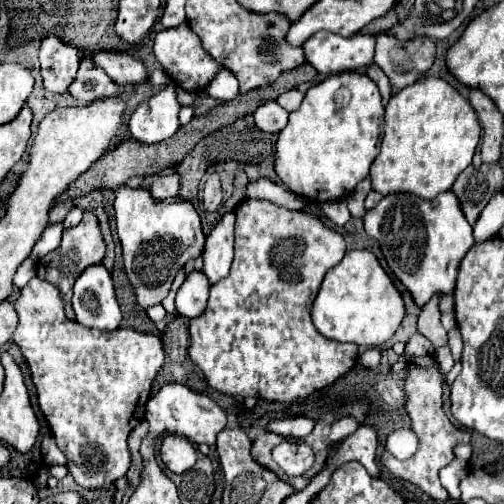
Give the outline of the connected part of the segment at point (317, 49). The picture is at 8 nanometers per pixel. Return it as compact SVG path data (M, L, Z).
M317 32L311 36L305 46L305 60L319 72L319 74L339 74L345 70L357 70L373 62L375 40L373 36L355 34L349 38L331 34L331 32Z

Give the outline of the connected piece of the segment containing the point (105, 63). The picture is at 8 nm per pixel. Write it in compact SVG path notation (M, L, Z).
M99 50L93 52L91 58L103 72L107 72L119 86L127 84L141 84L147 80L147 72L143 68L141 60L135 60L127 52L117 52L117 50Z

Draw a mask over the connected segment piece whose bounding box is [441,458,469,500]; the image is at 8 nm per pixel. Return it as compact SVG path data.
M457 458L441 470L441 484L449 492L451 498L459 500L459 482L463 480L463 476L467 472L469 472L469 464L463 460L457 460Z

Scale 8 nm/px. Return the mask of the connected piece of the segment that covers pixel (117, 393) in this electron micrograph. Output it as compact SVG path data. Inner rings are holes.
M39 276L31 278L29 284L21 288L15 310L19 314L19 324L13 332L13 342L21 348L29 364L41 412L59 450L69 460L69 474L75 478L77 484L89 490L111 486L129 470L131 458L127 448L127 436L143 420L143 410L151 394L151 382L163 366L165 354L161 338L155 334L137 332L133 328L101 332L67 320L61 294L53 284Z

